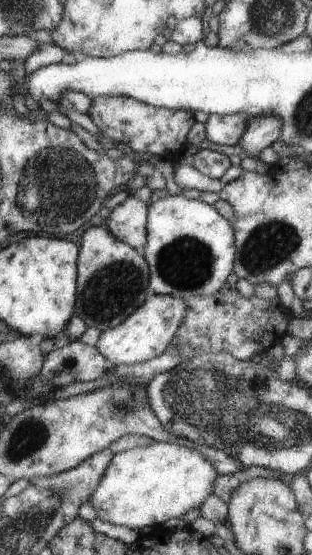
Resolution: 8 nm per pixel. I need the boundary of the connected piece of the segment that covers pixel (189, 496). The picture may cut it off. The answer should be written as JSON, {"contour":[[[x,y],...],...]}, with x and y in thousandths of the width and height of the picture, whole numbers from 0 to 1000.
{"contour":[[[503,796],[474,804],[436,804],[362,820],[349,840],[304,886],[292,886],[279,901],[304,930],[324,941],[349,941],[375,948],[407,948],[442,955],[465,948],[503,951],[542,933],[577,933],[619,915],[638,915],[676,886],[676,868],[689,861],[686,838],[631,807],[599,807],[596,802]]]}

